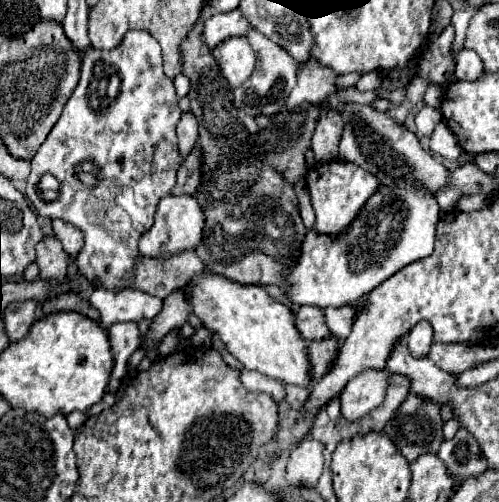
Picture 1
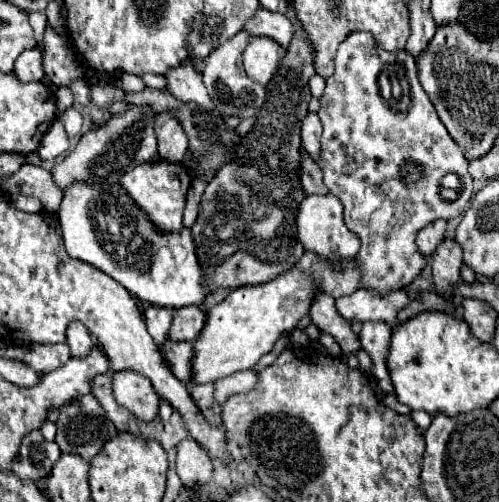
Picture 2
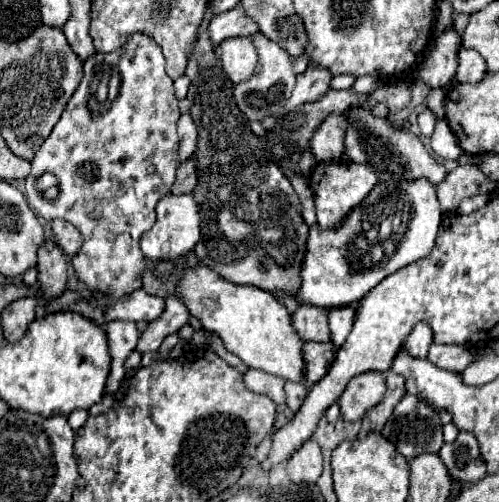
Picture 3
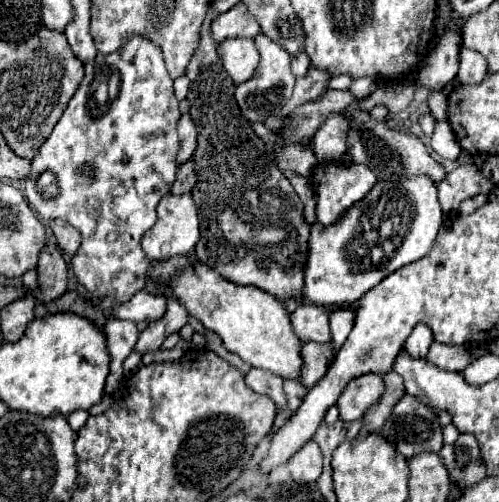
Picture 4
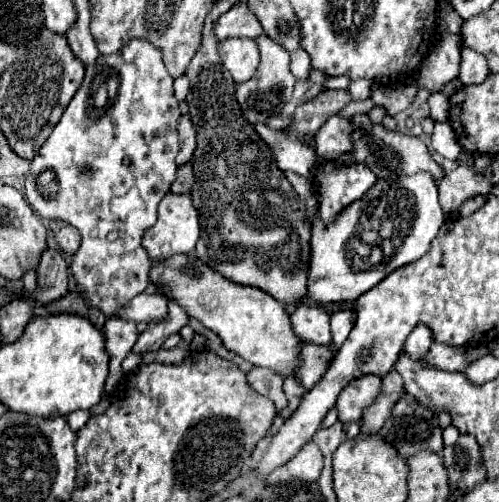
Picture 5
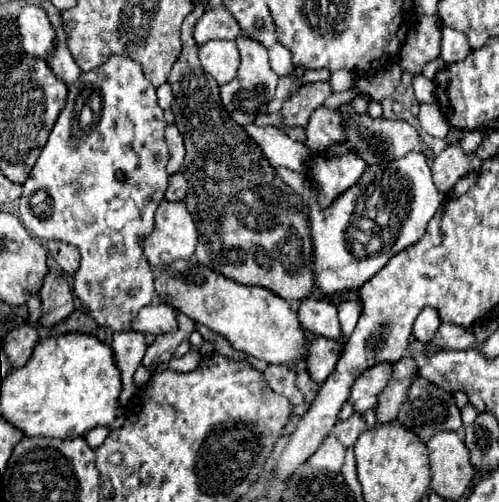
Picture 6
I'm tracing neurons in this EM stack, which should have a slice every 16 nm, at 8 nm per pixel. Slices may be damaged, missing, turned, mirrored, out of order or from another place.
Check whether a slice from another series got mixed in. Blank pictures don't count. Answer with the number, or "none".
none

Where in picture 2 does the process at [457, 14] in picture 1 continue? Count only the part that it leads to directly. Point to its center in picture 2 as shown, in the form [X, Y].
[37, 20]

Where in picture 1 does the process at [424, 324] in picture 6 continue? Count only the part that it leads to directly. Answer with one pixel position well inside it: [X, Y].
[420, 338]

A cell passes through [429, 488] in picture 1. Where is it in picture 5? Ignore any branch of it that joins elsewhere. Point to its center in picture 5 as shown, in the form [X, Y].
[429, 483]

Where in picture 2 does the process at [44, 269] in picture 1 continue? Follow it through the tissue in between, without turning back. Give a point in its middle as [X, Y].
[447, 258]

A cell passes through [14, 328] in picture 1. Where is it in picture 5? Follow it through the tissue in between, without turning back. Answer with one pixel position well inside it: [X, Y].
[13, 319]

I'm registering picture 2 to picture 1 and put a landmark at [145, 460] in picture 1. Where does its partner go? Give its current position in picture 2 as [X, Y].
[353, 460]

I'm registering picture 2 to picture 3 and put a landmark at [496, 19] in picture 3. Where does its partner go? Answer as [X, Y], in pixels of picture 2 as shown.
[2, 19]

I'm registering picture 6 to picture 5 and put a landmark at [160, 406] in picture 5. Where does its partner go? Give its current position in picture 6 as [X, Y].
[177, 415]

